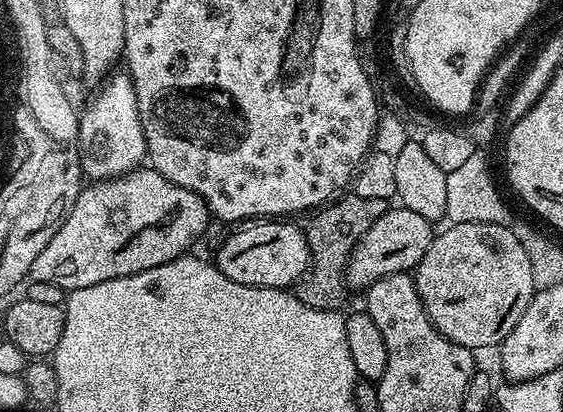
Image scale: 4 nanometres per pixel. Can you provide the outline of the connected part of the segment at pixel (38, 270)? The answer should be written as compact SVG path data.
M140 166L112 180L96 180L80 187L77 202L73 202L57 234L53 234L49 246L37 254L30 279L53 282L53 286L74 290L97 286L97 282L109 282L113 278L125 278L141 270L153 270L153 266L161 266L184 255L190 249L187 247L206 230L207 220L207 204L200 196L193 194L193 190L185 190L185 186L177 186L177 182L169 182L169 178L150 166Z

